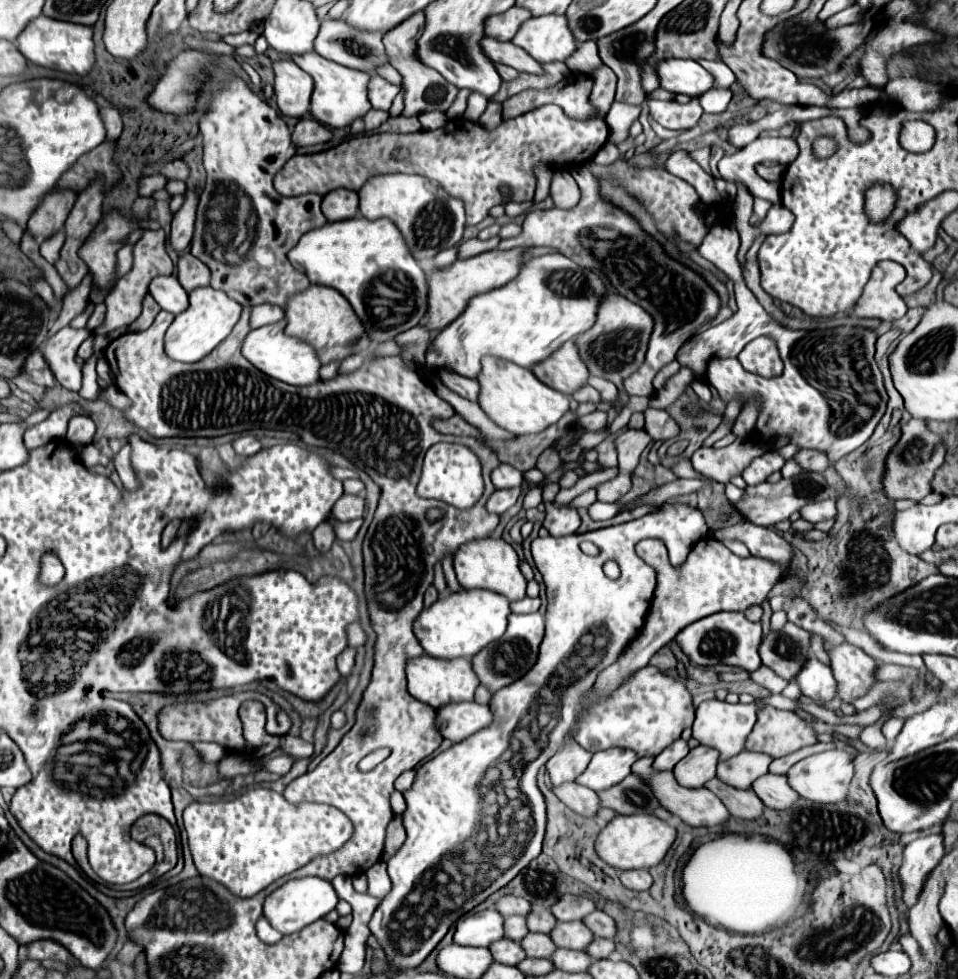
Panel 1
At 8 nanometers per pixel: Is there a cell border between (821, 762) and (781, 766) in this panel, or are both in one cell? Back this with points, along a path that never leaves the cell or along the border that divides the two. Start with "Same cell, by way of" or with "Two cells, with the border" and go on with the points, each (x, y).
Two cells, with the border (786, 776), (788, 771), (798, 761), (816, 753), (832, 750), (837, 746)

